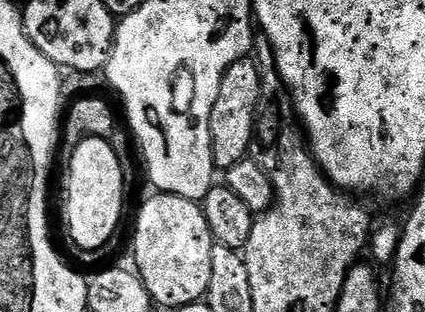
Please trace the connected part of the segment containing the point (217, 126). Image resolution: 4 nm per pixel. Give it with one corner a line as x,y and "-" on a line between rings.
244,58
233,62
223,75
221,90
217,90
217,102
213,102
213,114
209,118
211,149
216,169
226,170
237,162
248,159
255,142
255,118
259,115
263,98
263,83
259,65
254,59

